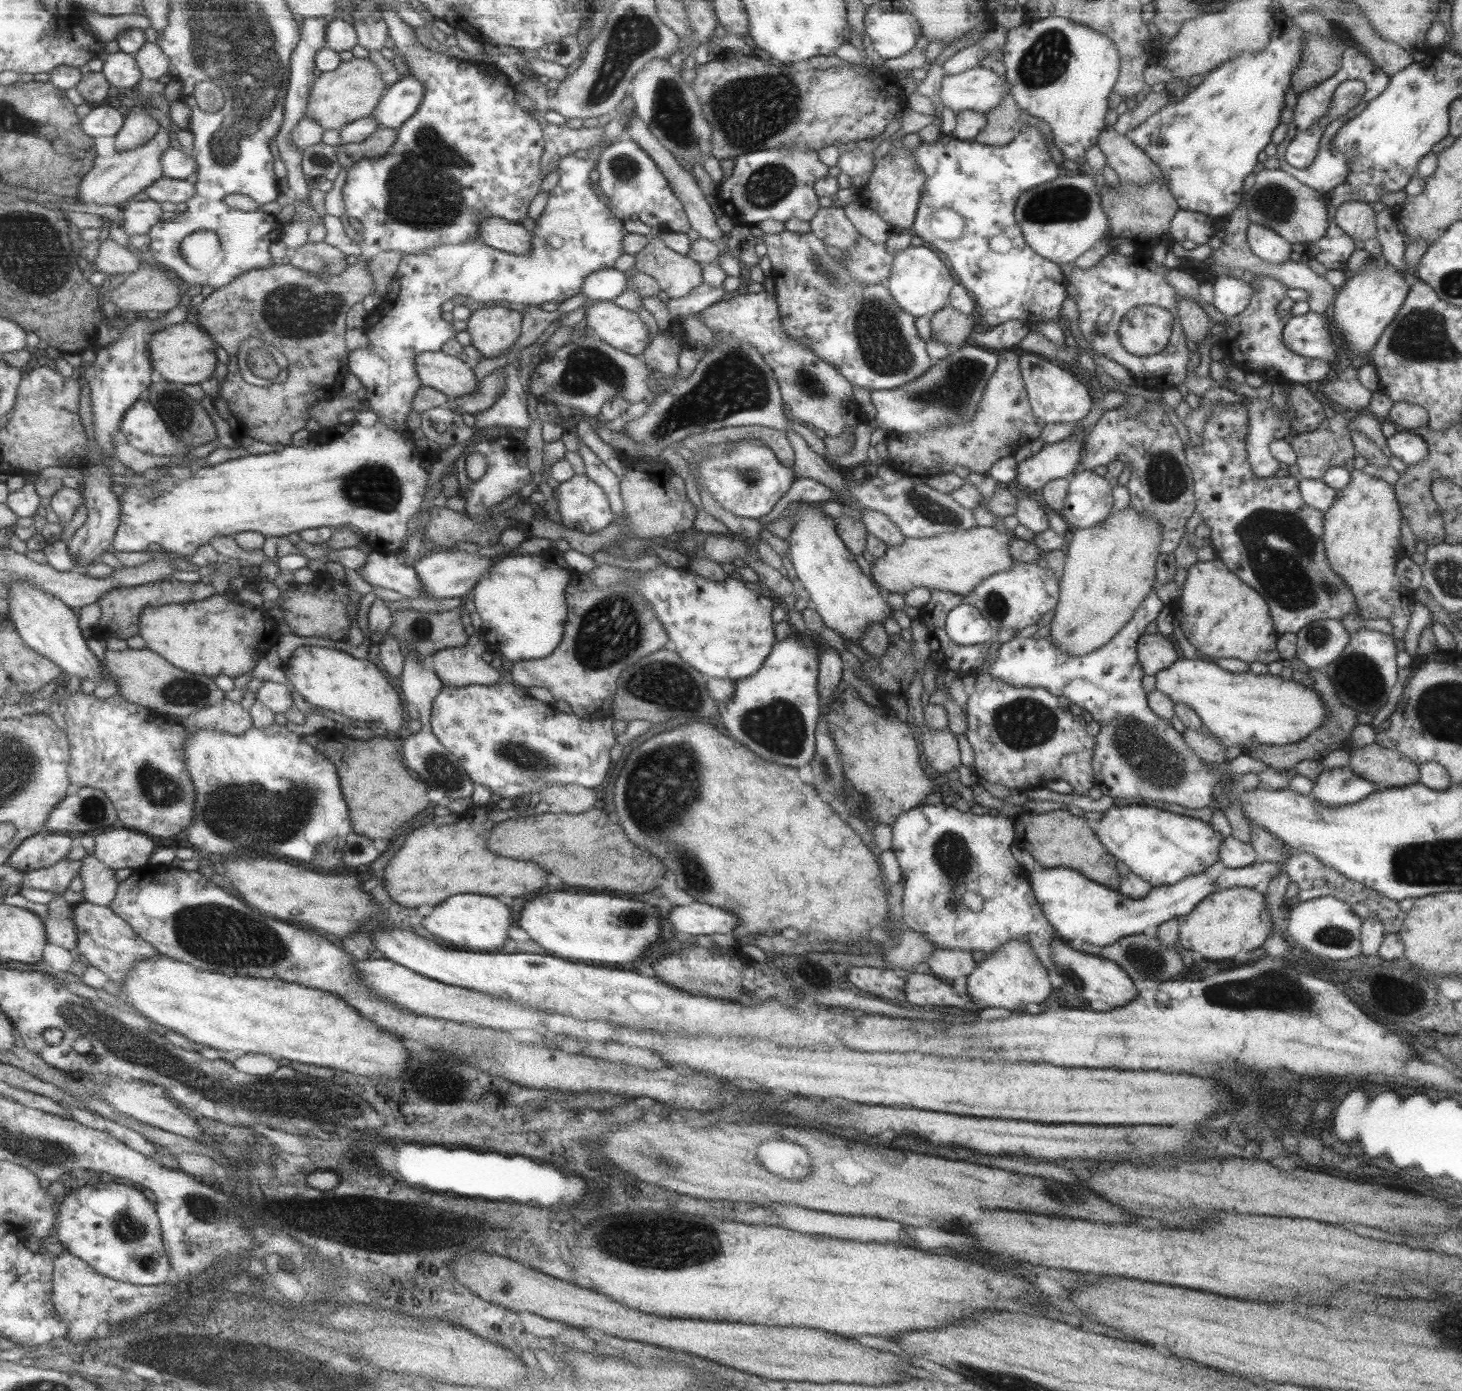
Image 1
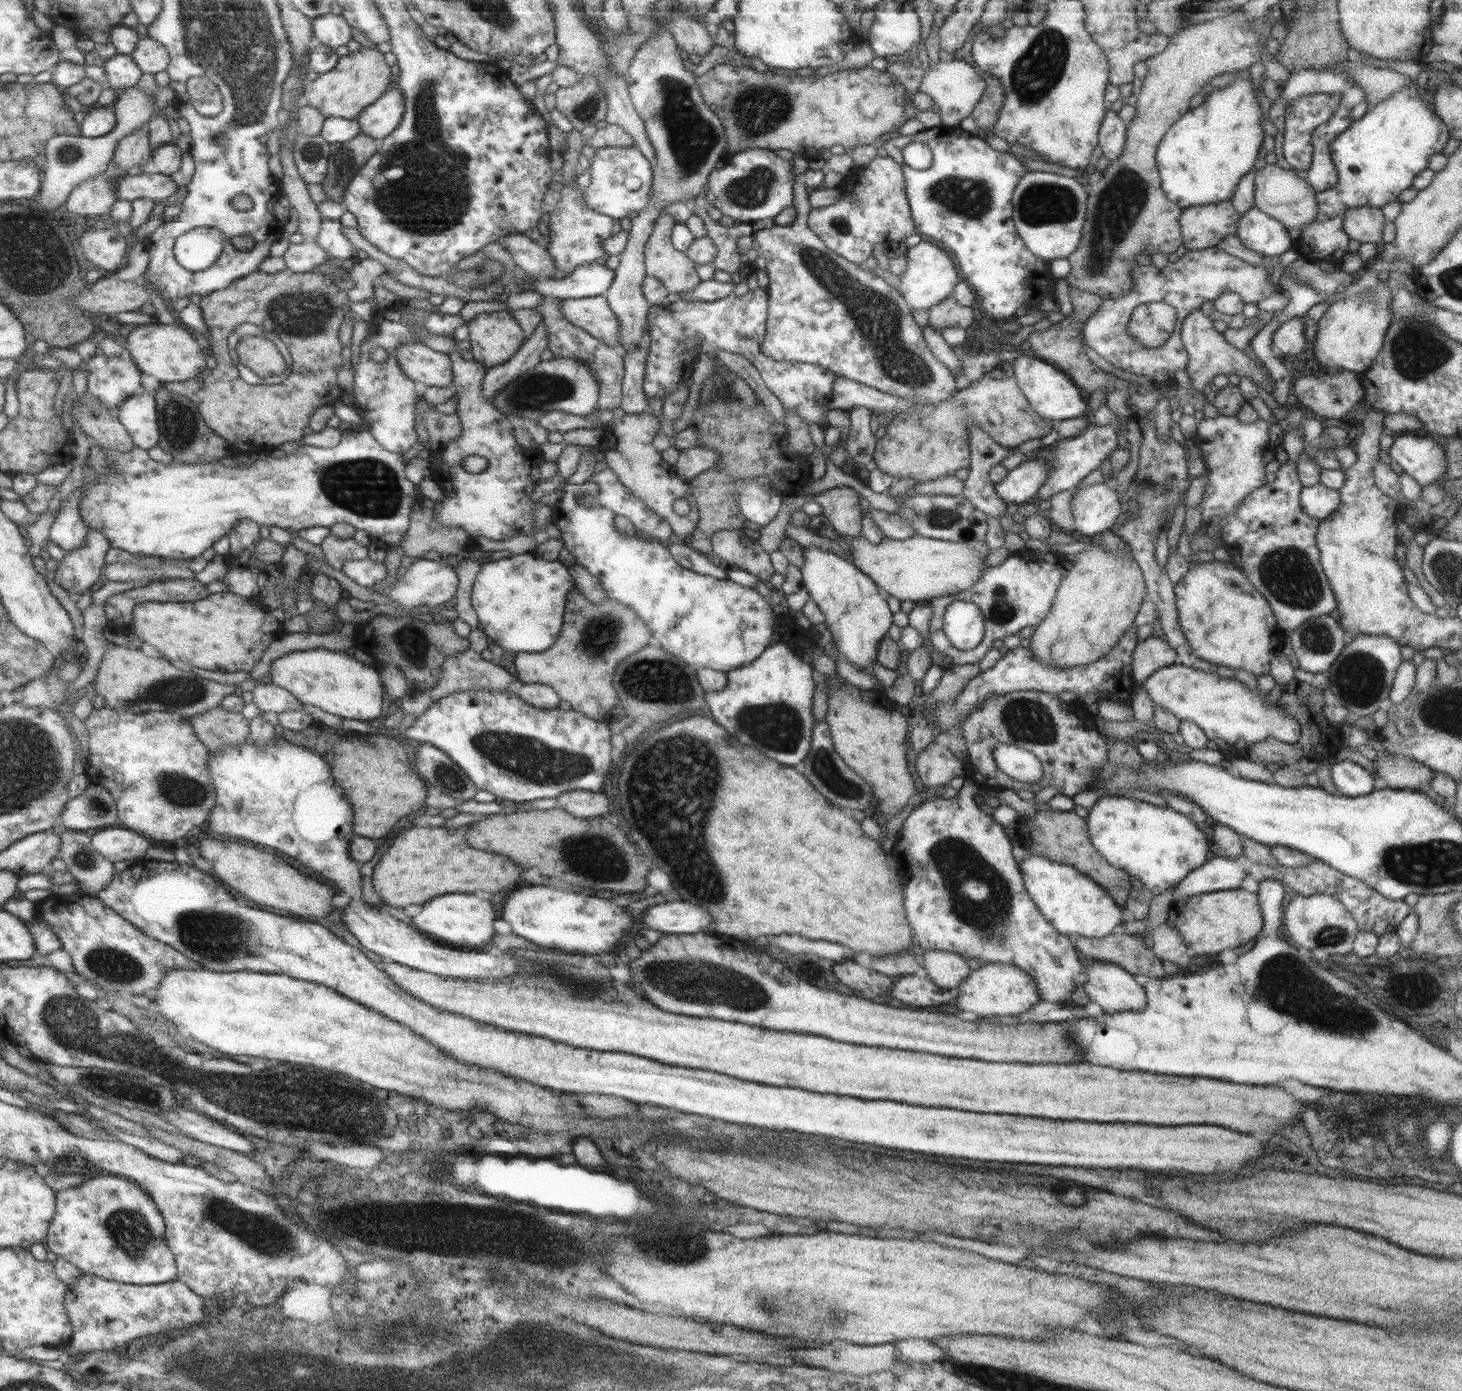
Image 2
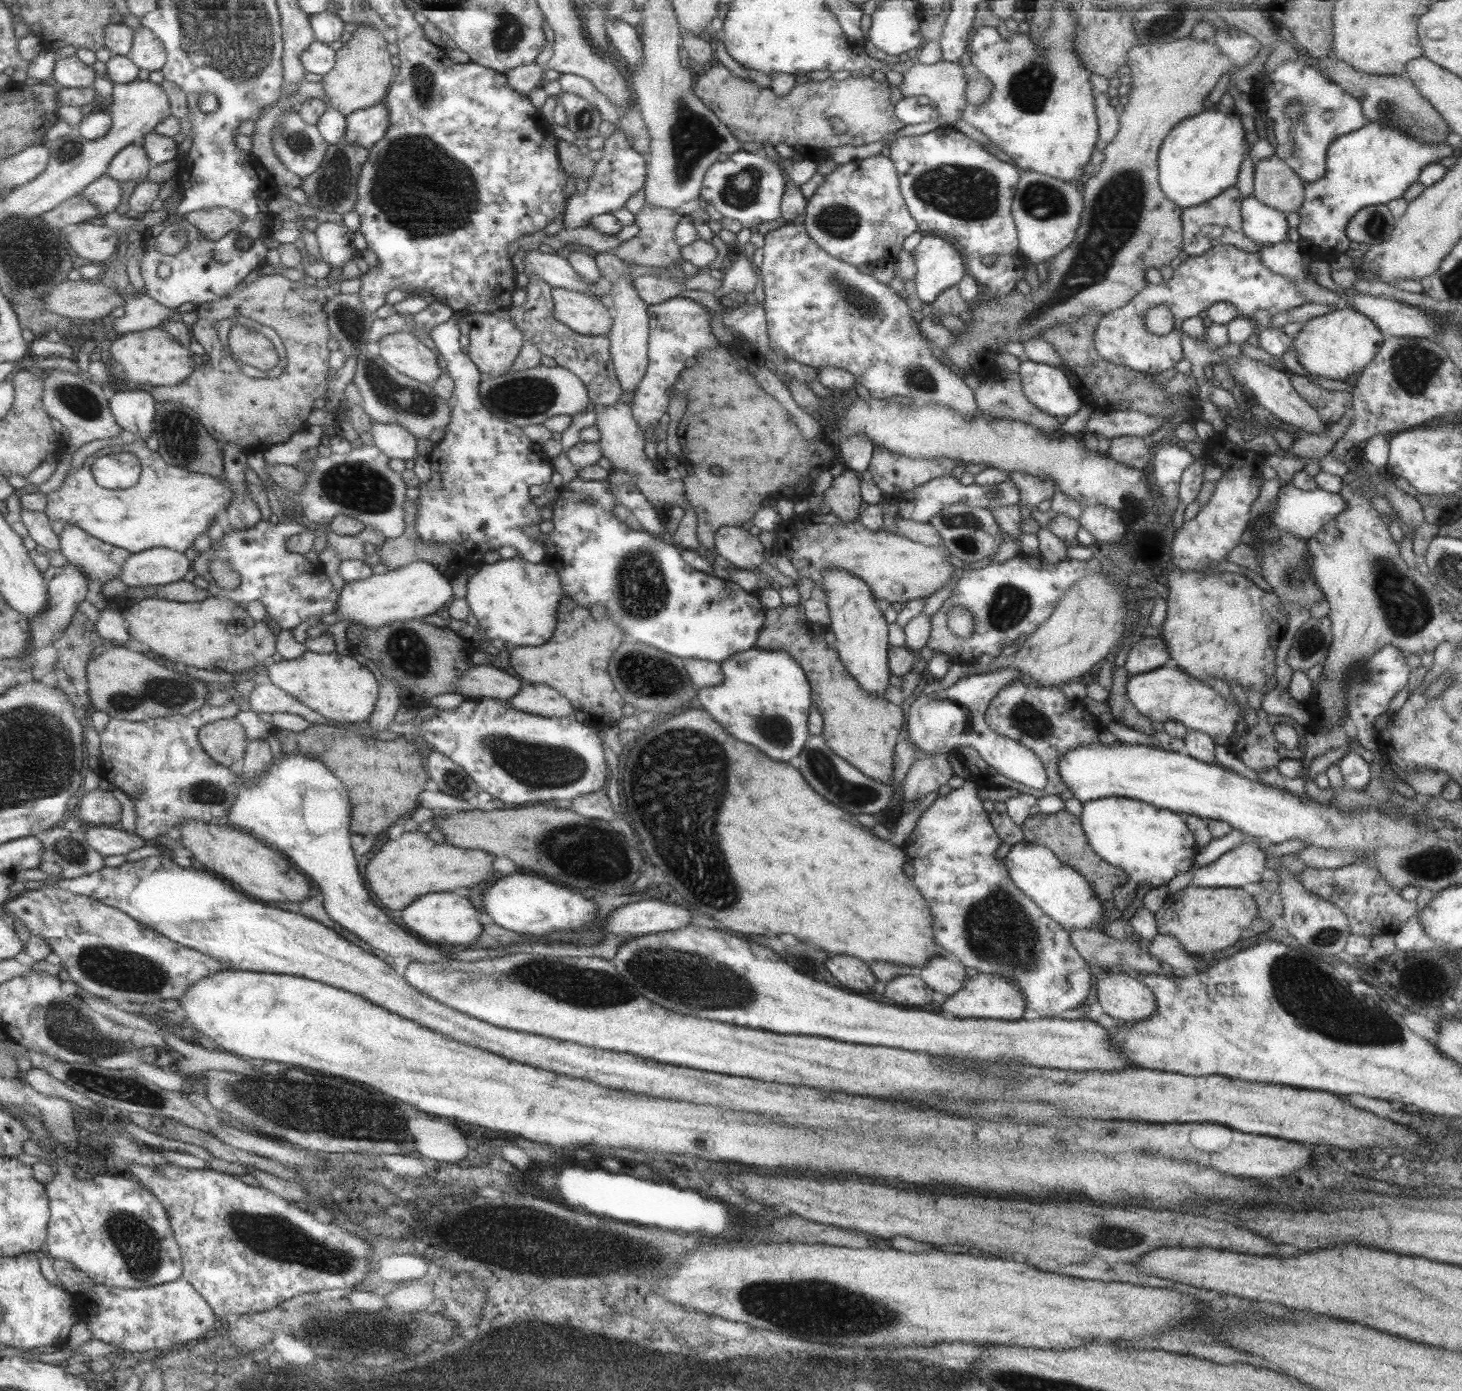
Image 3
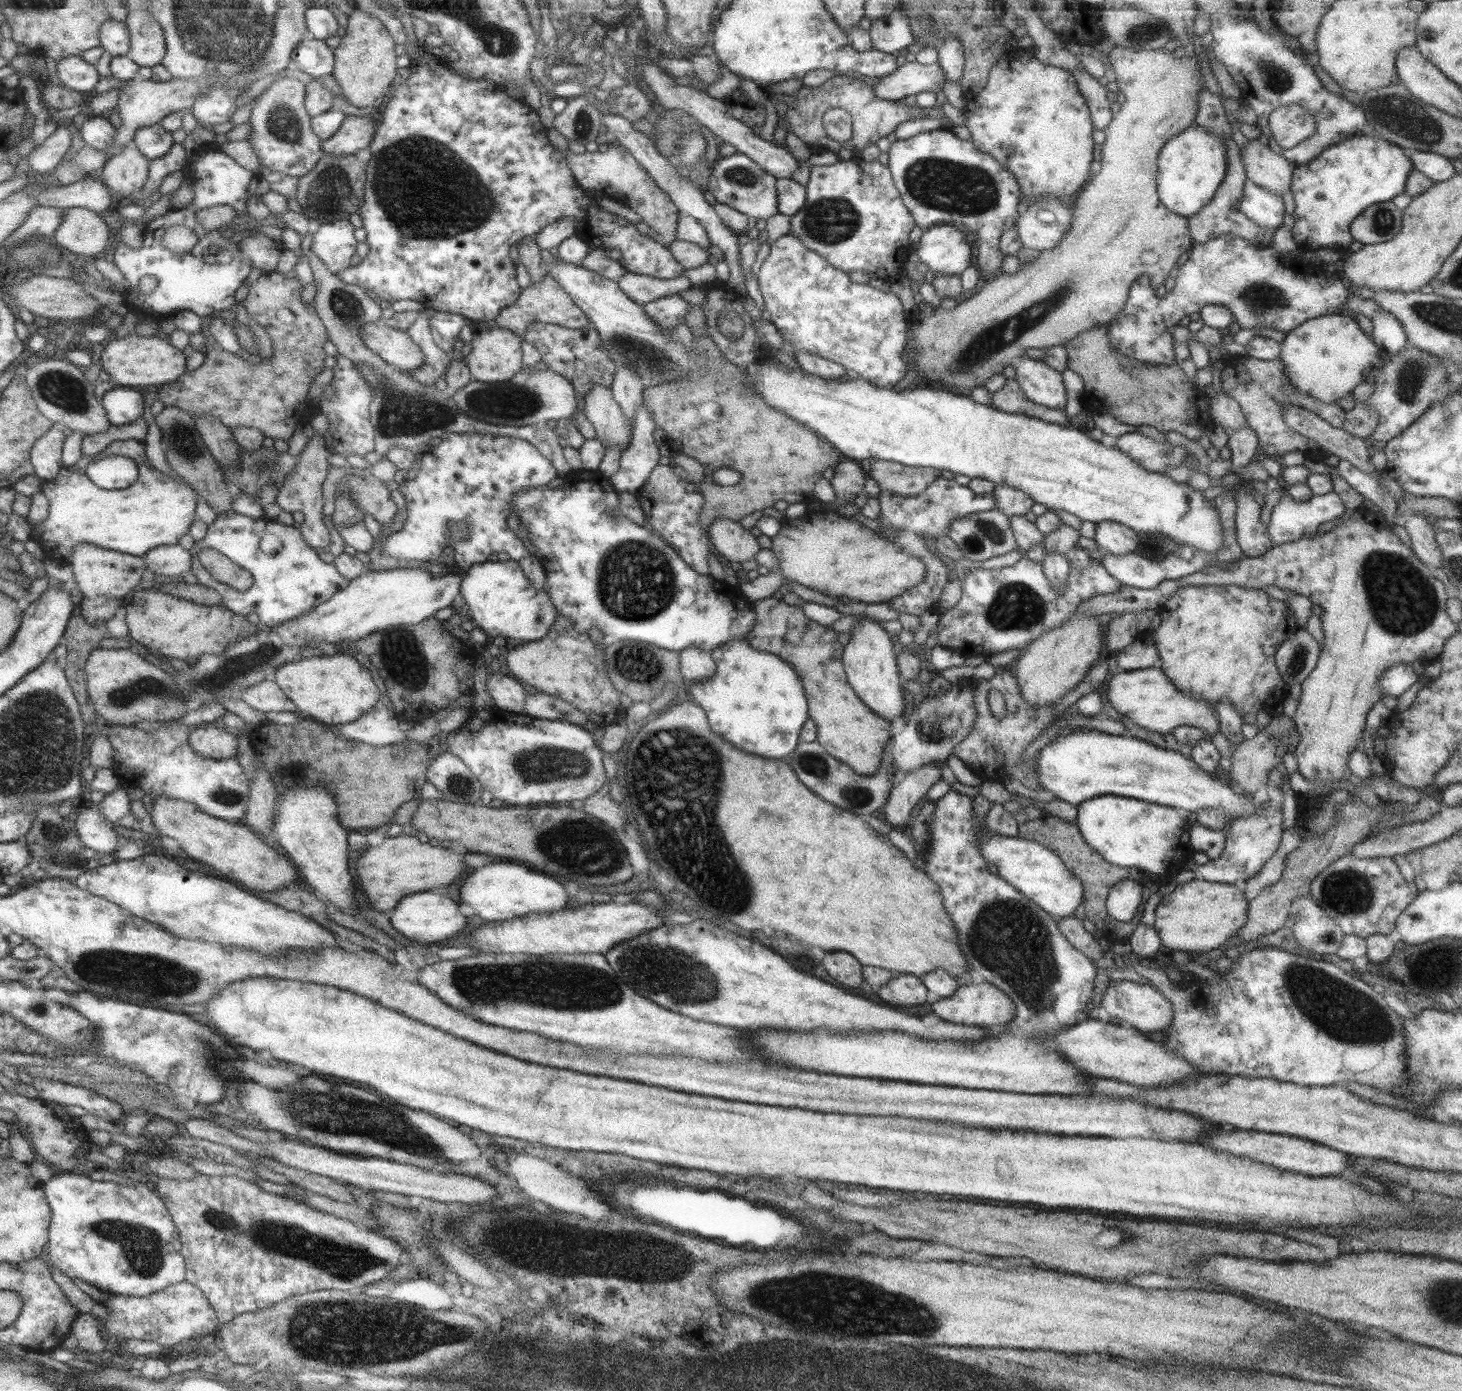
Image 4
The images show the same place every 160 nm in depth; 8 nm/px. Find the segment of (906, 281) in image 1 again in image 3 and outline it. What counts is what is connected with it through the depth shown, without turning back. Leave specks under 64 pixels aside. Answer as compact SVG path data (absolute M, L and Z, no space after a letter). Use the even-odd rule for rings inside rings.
M922 233L911 253L916 270L914 293L921 303L933 303L941 290L956 286L964 276L961 256L944 236Z

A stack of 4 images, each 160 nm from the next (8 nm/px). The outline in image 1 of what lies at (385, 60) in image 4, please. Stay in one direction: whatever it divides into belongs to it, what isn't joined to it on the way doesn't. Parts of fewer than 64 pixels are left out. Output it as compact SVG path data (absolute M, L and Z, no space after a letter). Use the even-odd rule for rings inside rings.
M355 57L342 63L335 71L321 72L310 94L308 116L322 124L325 130L340 129L344 124L372 116L389 87L372 58Z

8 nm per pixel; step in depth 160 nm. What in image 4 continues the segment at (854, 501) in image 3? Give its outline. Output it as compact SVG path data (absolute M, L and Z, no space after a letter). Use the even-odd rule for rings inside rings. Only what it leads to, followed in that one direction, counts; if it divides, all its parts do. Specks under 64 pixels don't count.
M853 459L845 460L845 462L838 462L831 468L833 476L830 478L830 483L837 500L850 502L863 491L866 474L863 473L858 462Z

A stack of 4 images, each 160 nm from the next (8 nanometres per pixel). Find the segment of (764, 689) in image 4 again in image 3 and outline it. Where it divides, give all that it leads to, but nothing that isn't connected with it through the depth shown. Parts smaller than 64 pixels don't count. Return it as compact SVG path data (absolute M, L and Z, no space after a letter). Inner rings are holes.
M757 647L732 654L719 666L722 681L697 689L703 710L735 740L751 744L768 758L787 763L797 757L809 737L806 720L812 707L810 686L801 667L786 652Z

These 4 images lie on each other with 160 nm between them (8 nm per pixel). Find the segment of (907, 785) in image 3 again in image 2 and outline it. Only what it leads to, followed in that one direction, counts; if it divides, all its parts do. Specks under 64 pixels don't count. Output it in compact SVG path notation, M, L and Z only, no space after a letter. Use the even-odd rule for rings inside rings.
M930 743L915 759L917 780L924 787L948 786L953 777L964 777L963 763L955 759L949 748Z

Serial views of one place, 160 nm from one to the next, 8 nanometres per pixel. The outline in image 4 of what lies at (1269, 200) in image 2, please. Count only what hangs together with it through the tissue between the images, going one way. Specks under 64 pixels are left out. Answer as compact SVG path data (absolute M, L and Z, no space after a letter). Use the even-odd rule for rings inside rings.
M1248 138L1240 150L1240 159L1247 180L1276 195L1289 190L1293 164L1257 138Z

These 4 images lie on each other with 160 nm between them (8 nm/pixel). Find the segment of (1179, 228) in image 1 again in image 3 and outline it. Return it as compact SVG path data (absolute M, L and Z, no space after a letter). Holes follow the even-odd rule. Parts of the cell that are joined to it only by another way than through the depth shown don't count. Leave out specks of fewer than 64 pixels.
M1235 184L1226 188L1212 199L1206 200L1204 203L1182 209L1180 214L1183 231L1182 250L1186 252L1187 255L1198 255L1213 245L1228 244L1247 252L1257 253L1262 246L1259 243L1254 243L1253 240L1245 236L1242 229L1240 202L1240 192ZM1210 226L1217 226L1217 228L1221 230L1221 234L1219 234L1219 236L1211 236Z

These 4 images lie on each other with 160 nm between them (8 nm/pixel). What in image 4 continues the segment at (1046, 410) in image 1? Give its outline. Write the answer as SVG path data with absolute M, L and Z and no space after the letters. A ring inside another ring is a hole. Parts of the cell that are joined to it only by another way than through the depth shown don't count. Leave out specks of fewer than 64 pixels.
M1021 355L1014 363L1014 379L1030 402L1045 408L1064 409L1066 394L1061 373L1045 361Z

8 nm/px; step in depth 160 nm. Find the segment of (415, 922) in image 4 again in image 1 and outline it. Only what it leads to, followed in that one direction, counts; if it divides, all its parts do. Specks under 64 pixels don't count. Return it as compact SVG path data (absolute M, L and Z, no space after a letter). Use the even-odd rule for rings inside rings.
M457 894L437 904L422 923L433 936L439 939L439 942L443 942L448 947L483 952L483 950L493 950L493 948L503 946L508 938L507 927L511 924L509 914L509 908L491 896L479 896L479 894L459 896Z

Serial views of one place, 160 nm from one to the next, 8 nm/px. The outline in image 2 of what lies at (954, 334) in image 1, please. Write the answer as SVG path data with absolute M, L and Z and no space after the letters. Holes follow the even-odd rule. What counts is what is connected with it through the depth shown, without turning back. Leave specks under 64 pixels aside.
M952 297L945 298L926 311L929 317L928 326L935 331L941 328L960 328L969 331L973 322L972 308L959 306Z

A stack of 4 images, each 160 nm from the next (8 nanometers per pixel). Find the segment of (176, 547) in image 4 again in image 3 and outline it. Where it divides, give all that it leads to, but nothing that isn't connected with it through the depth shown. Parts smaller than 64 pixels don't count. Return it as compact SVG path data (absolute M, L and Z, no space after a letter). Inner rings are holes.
M155 547L132 553L120 580L129 587L164 585L189 576L192 562L187 554L167 547Z

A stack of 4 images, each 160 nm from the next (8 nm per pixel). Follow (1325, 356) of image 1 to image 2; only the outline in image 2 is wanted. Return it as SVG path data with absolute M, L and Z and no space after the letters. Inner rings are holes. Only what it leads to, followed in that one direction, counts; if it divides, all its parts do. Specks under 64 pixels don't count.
M1297 318L1279 324L1271 338L1272 347L1280 356L1294 358L1305 349L1304 328Z

